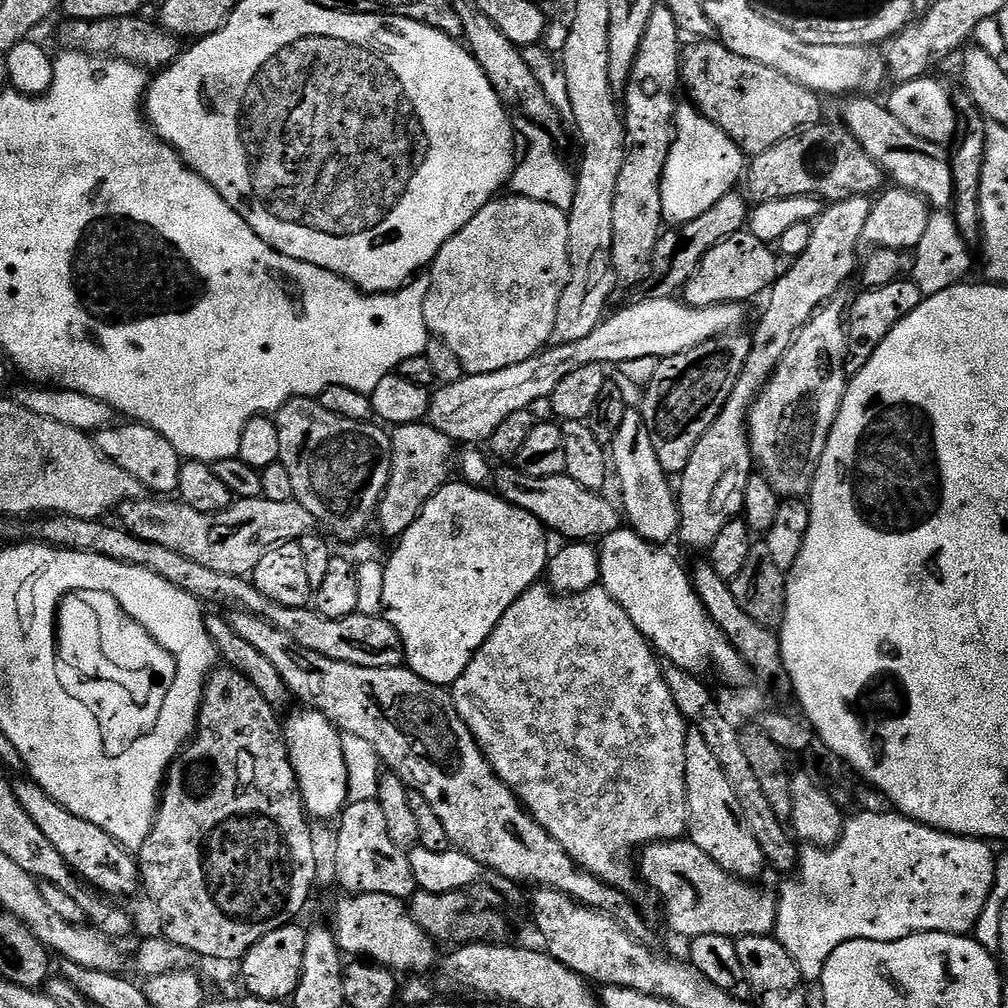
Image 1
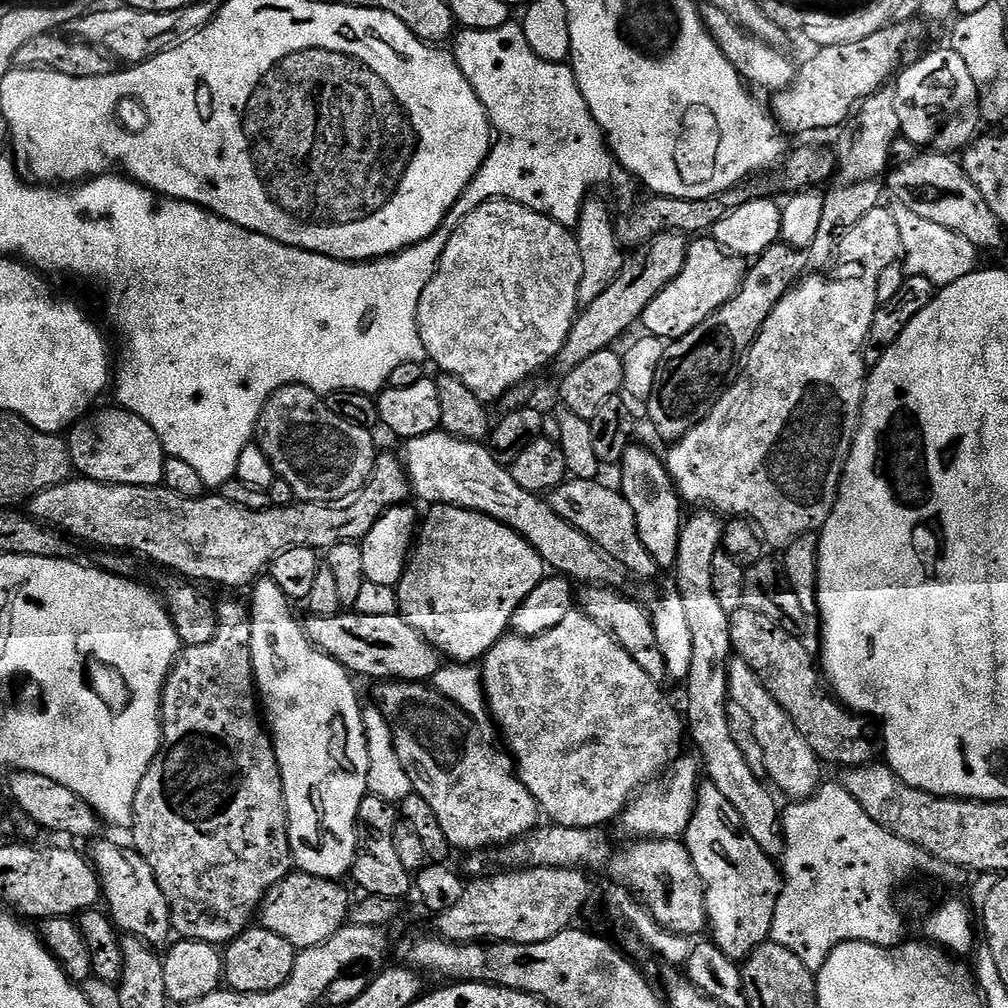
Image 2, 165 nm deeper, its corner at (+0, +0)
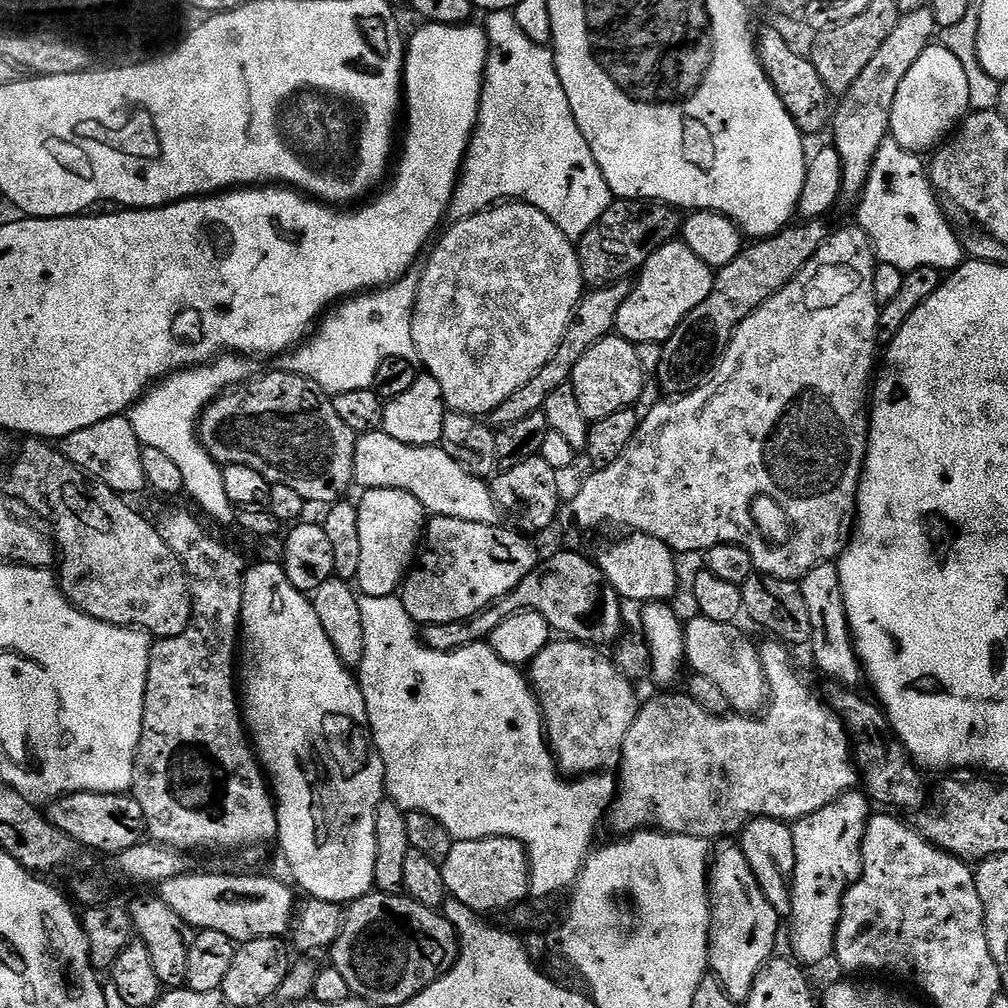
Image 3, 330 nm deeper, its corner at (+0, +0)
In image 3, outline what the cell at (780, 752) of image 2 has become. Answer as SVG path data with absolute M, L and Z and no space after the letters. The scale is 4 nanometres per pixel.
M699 614L693 615L693 620L688 620L684 625L686 664L697 676L705 676L712 679L721 690L726 693L729 709L736 714L756 714L765 707L769 699L768 679L764 673L764 667L760 661L759 647L748 641L746 633L736 624L723 624L722 622L710 622L710 618Z

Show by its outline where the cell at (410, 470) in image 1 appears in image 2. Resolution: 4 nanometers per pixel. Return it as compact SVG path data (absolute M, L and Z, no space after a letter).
M381 451L364 487L343 506L293 502L284 508L269 506L255 512L234 506L218 494L182 498L163 486L139 488L69 478L53 488L43 488L30 502L30 515L77 541L93 540L100 550L133 548L128 550L157 560L172 572L181 572L189 581L209 580L240 588L251 585L276 553L287 548L327 550L342 542L362 541L372 524L392 507L403 505L407 496L410 485L401 457Z

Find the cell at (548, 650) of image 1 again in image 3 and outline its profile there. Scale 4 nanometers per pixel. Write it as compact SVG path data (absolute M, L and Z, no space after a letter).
M556 638L551 644L542 649L539 654L532 660L530 665L530 683L532 691L535 692L537 700L540 701L540 711L544 713L544 727L548 737L549 745L552 749L552 755L555 759L557 769L565 777L579 778L581 776L591 776L597 772L603 772L609 767L611 760L615 761L621 750L624 748L624 739L630 730L630 726L634 722L638 711L638 703L636 704L636 692L632 689L633 681L618 667L615 659L607 660L603 656L599 647L591 644L585 644L583 640L573 640L571 638Z

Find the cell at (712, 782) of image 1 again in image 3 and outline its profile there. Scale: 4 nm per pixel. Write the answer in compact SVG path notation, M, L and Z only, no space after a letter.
M728 838L721 839L711 853L708 895L712 902L712 929L708 931L708 966L711 975L722 982L726 994L730 994L737 1006L743 1006L750 998L750 986L754 986L754 978L773 959L776 935L780 930L782 932L782 918L772 909L770 902L766 902L766 894L762 894L762 886L758 886L758 878L754 878L754 870L750 870L750 862L746 862L746 854L742 854L739 843Z

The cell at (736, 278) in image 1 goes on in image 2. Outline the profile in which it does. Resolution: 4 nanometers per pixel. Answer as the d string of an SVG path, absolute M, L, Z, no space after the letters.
M711 238L693 239L689 243L686 262L682 266L678 278L674 278L674 282L666 285L640 315L643 331L647 335L656 336L665 342L671 342L690 334L690 330L694 330L694 326L706 322L706 318L710 314L714 314L722 306L726 306L726 302L730 302L730 298L734 298L734 294L738 294L738 290L744 285L749 267L749 261L745 257L732 256L729 252L725 252L718 241Z

